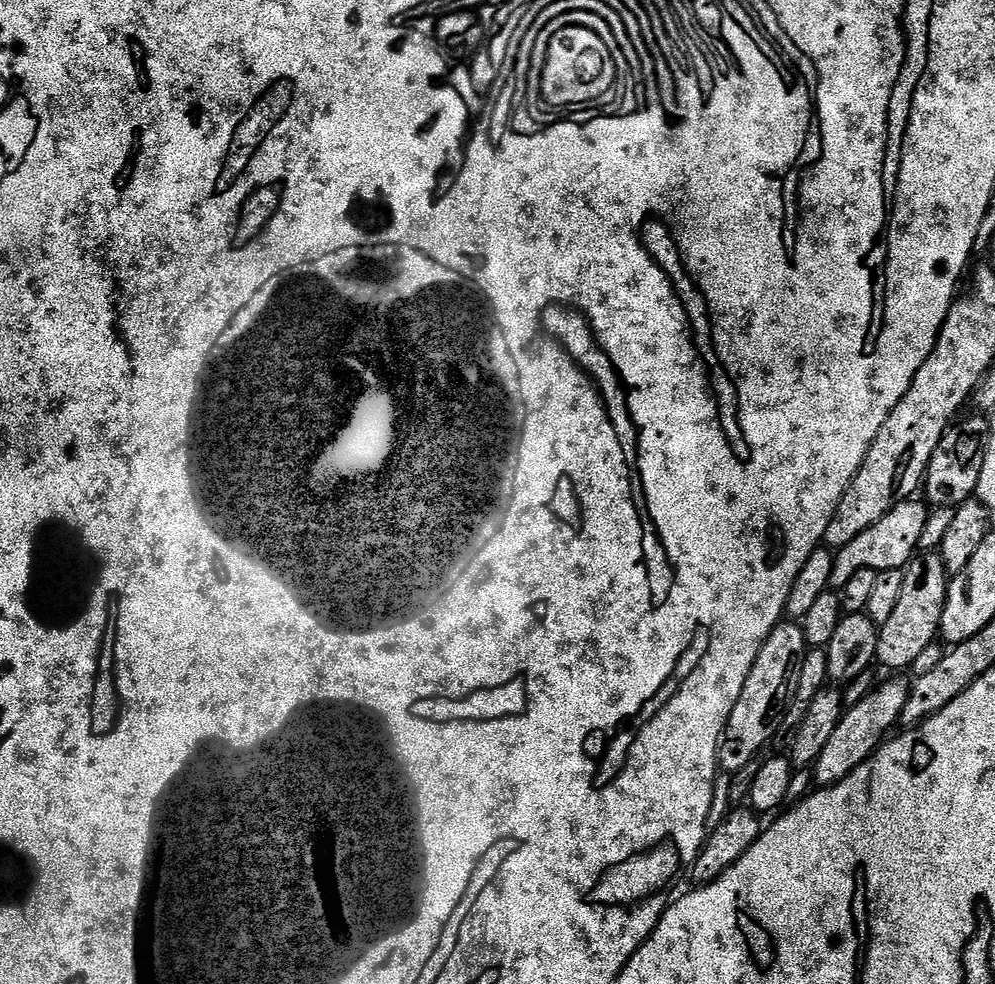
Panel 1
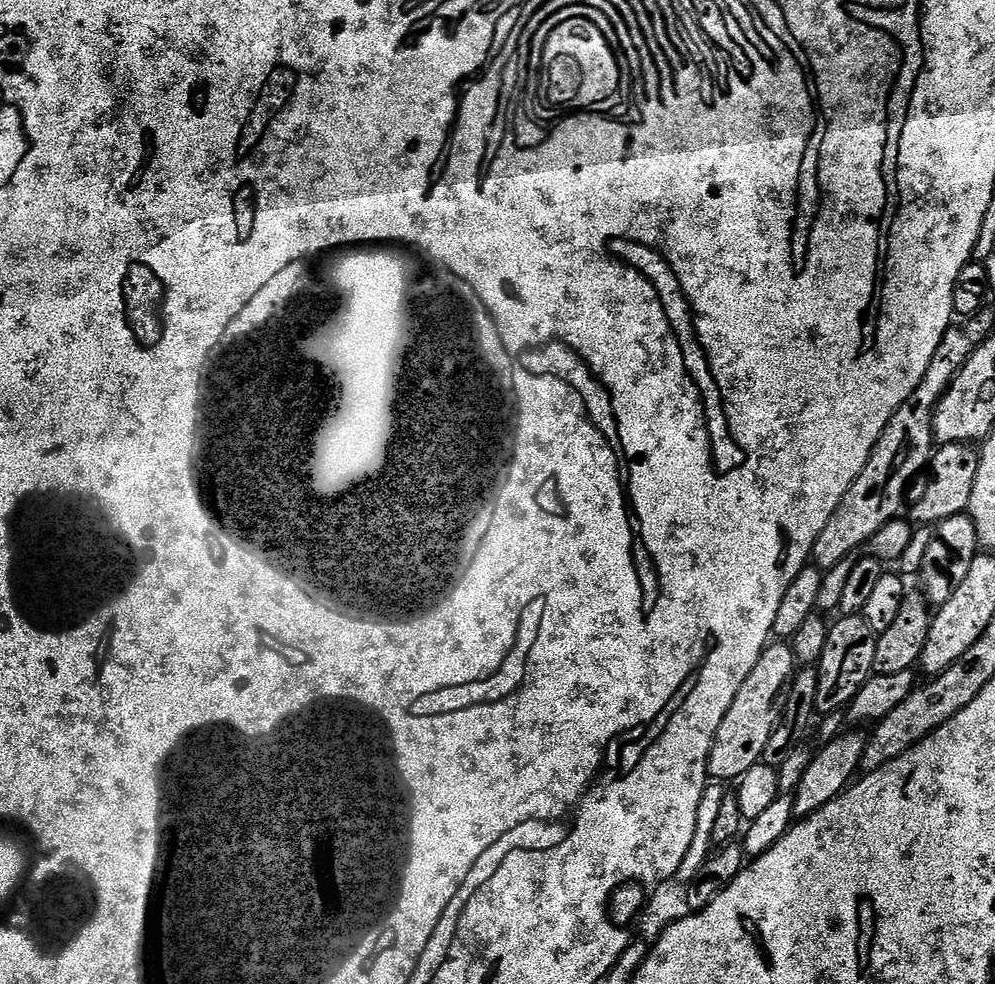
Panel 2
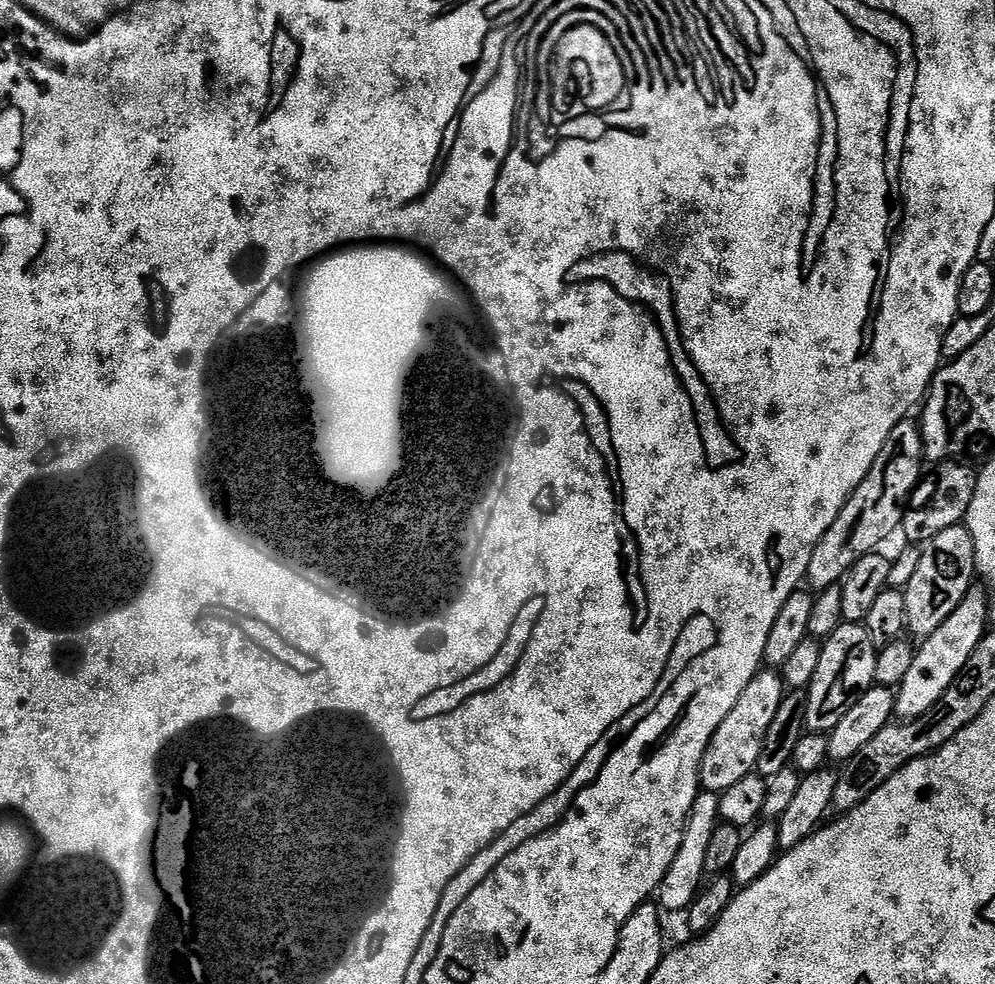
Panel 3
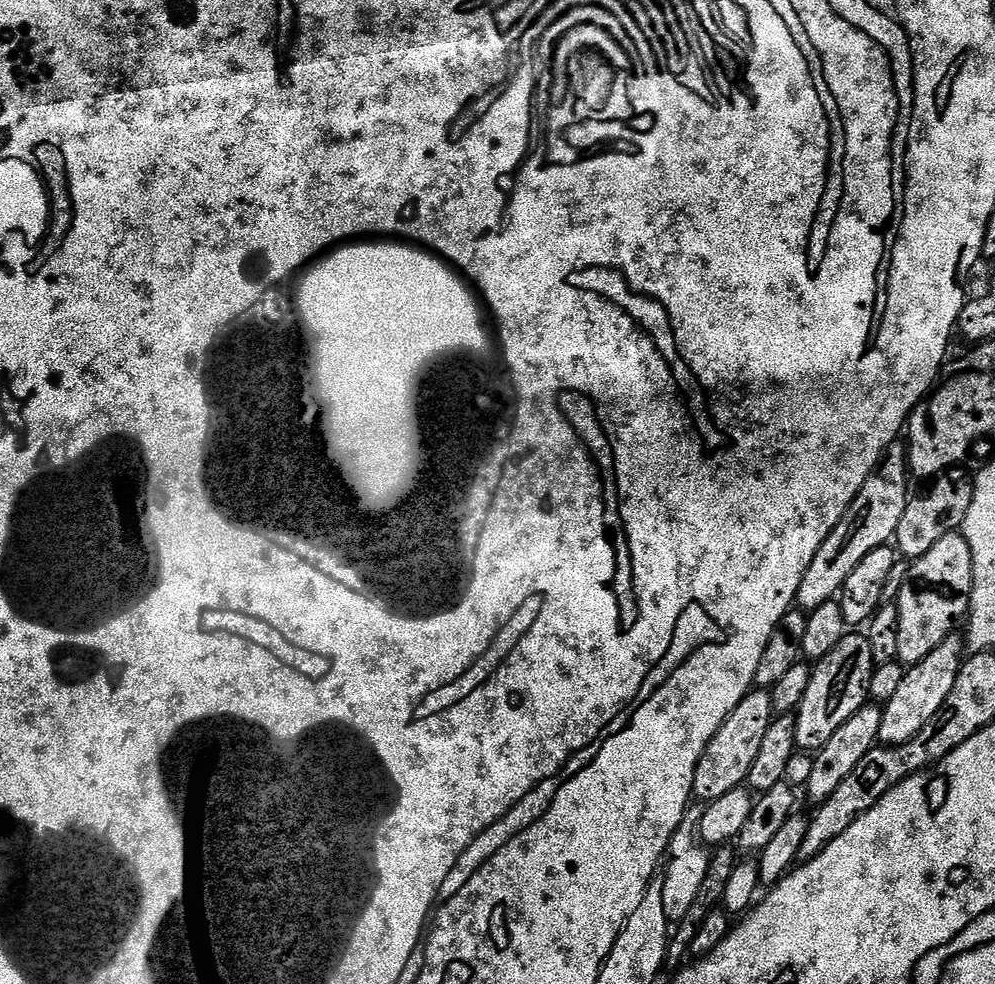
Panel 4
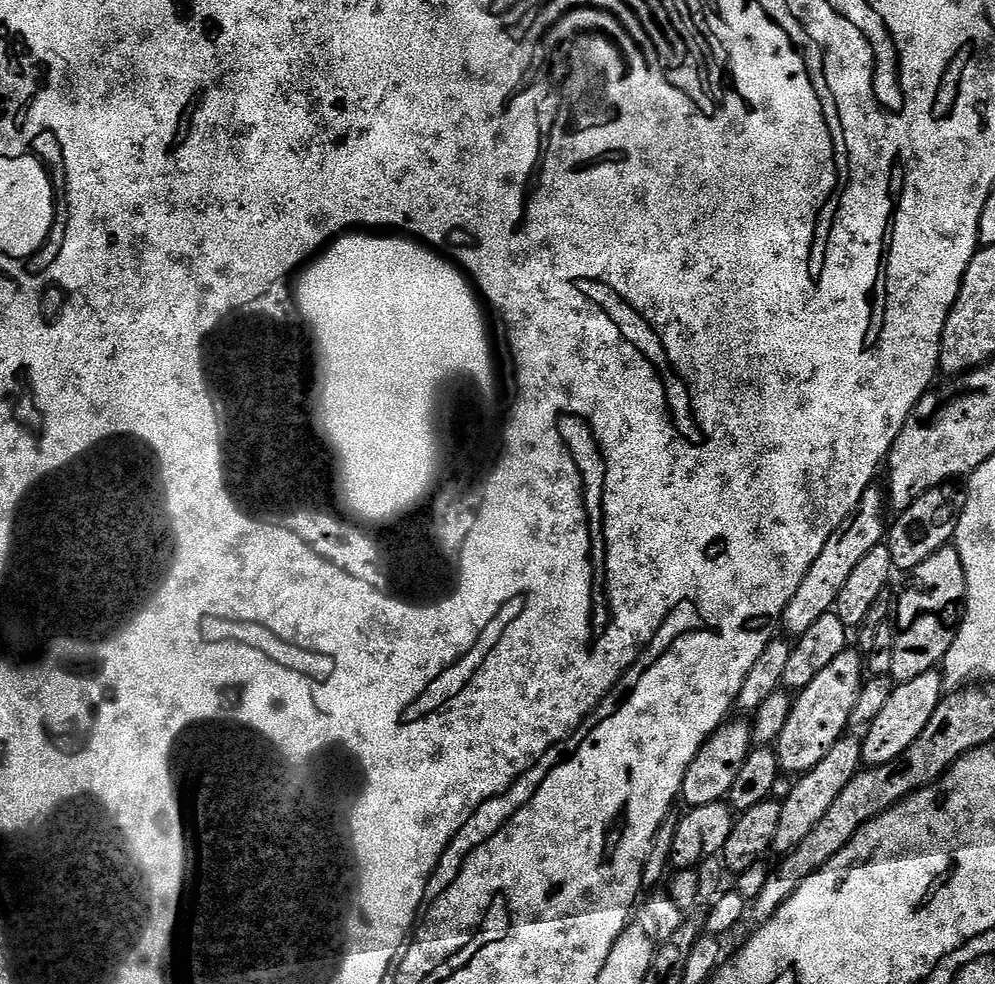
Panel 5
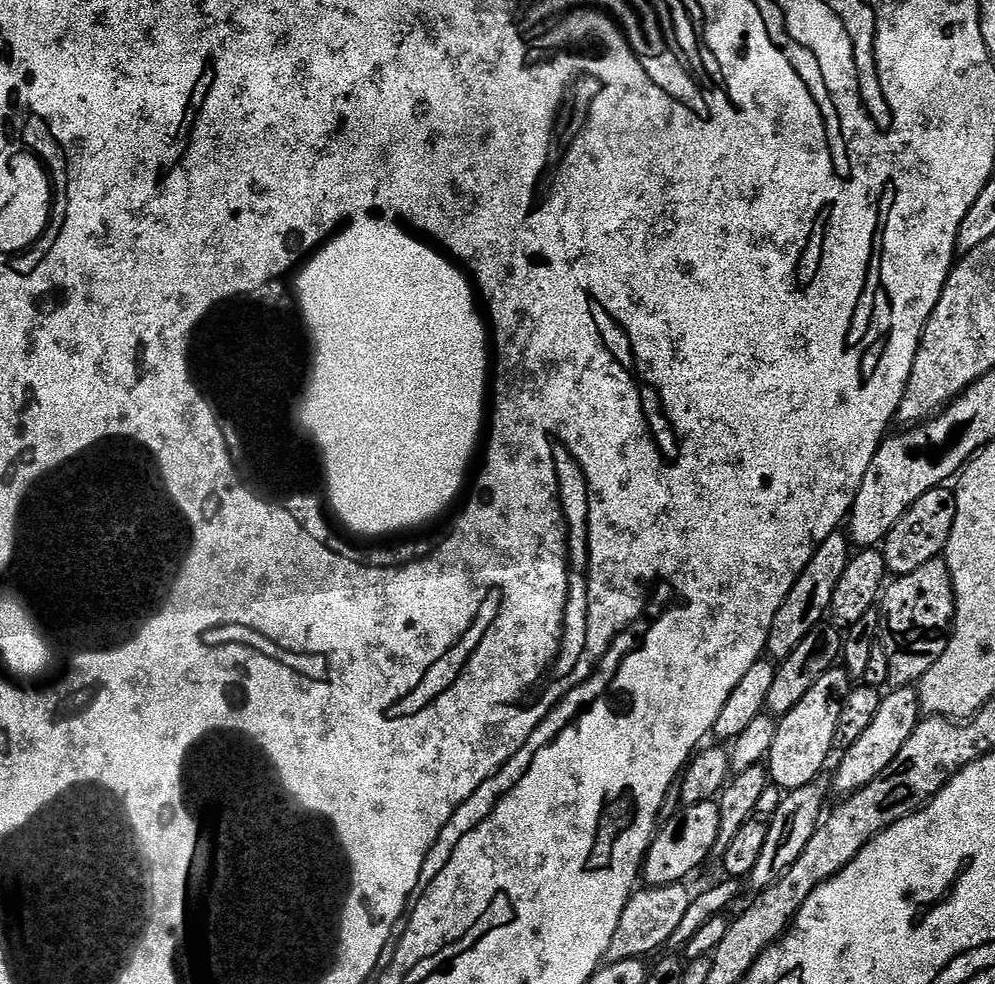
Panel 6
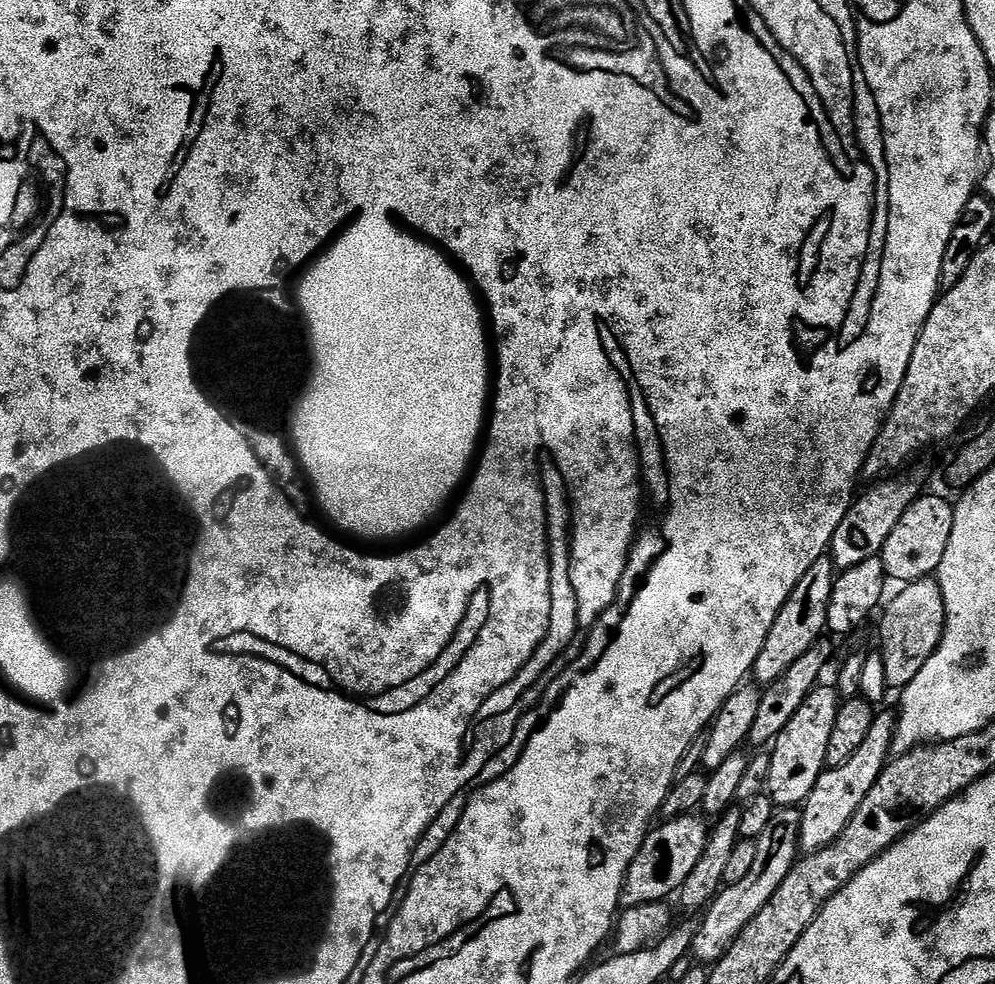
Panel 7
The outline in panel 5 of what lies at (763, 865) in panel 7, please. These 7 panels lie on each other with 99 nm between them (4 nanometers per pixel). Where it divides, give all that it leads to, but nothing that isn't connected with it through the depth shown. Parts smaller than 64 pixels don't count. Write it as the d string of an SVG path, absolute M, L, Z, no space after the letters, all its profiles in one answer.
M859 735L841 736L838 742L834 742L834 746L830 746L826 758L822 758L822 762L818 762L818 766L803 773L793 783L790 796L786 797L780 805L782 818L778 821L778 834L772 843L772 847L777 853L780 851L780 854L787 854L793 848L797 848L802 842L802 838L806 838L806 834L810 834L810 830L814 830L814 826L818 826L818 822L822 822L822 814L826 814L826 810L830 810L834 798L838 798L838 794L842 794L846 782L850 782L850 778L854 778L856 773L861 771L861 743Z

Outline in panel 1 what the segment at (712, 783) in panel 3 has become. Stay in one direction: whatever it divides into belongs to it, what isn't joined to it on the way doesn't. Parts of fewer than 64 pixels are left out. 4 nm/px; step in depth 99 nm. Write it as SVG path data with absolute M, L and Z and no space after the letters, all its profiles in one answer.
M781 622L769 634L750 674L746 686L742 686L742 698L734 702L734 710L724 727L724 737L720 739L720 759L718 768L721 773L742 770L746 762L757 759L764 747L773 743L776 728L784 717L796 683L804 665L806 654L810 651L804 632L799 623Z

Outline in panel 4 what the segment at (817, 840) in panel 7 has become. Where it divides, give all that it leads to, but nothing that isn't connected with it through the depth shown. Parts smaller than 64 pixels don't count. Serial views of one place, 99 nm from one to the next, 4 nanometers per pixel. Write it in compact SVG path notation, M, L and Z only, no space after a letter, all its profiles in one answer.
M953 634L939 643L922 662L911 665L902 678L902 686L894 693L882 708L882 726L879 743L884 746L905 744L938 714L940 707L946 702L950 690L954 690L954 678L958 678L958 670L966 659L966 640L963 635Z

